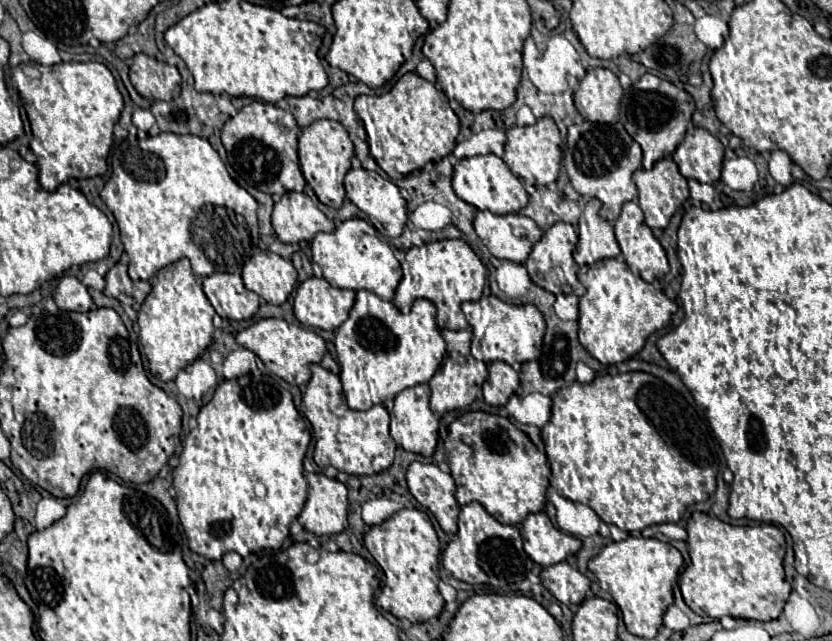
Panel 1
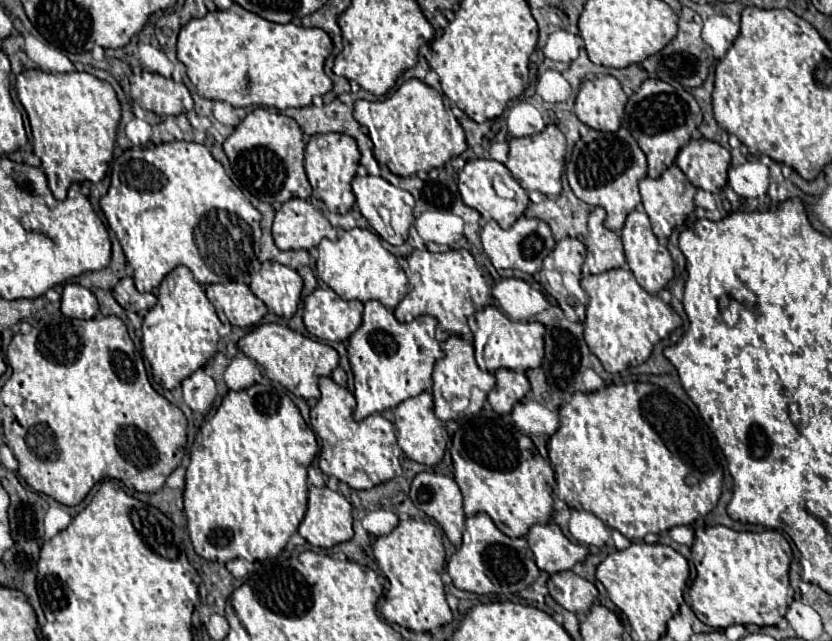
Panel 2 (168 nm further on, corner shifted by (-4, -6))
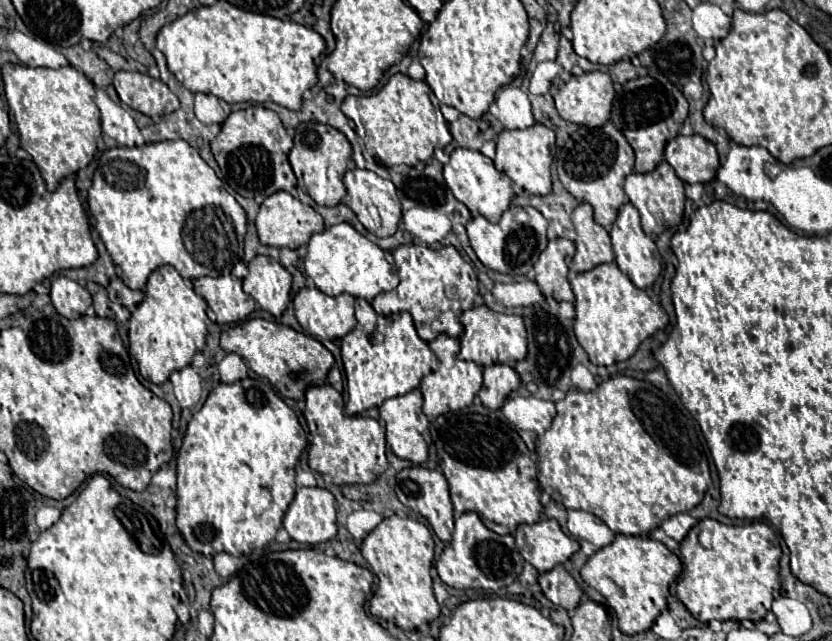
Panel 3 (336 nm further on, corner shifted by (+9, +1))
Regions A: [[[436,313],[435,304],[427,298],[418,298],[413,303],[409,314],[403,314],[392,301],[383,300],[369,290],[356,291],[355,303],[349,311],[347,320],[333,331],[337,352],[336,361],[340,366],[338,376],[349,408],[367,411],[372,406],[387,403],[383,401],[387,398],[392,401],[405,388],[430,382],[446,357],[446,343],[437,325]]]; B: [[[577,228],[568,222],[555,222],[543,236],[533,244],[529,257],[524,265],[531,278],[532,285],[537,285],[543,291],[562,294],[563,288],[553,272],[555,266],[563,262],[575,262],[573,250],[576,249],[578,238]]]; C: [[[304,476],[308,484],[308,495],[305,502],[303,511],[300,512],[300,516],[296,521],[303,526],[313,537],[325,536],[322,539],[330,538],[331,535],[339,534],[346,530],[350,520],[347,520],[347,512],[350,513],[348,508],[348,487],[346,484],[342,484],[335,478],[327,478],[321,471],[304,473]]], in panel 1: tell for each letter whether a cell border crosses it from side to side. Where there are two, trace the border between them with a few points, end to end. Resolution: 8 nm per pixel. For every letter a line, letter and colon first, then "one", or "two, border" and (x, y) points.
A: one
B: one
C: one

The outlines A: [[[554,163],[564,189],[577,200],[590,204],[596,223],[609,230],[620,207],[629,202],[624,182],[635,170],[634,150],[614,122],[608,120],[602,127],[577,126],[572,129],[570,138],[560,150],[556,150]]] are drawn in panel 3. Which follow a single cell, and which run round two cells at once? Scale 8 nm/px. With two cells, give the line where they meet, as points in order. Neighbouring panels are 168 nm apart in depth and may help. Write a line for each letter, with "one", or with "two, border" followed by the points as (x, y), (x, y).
A: one

